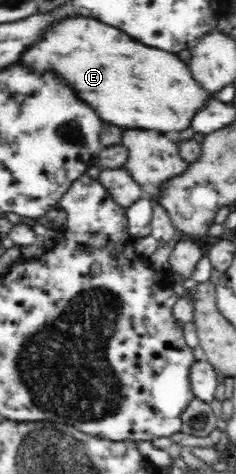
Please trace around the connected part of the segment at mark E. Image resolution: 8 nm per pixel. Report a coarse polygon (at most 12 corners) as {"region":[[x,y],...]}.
{"region":[[85,16],[19,64],[101,120],[183,130],[207,100],[175,54]]}

